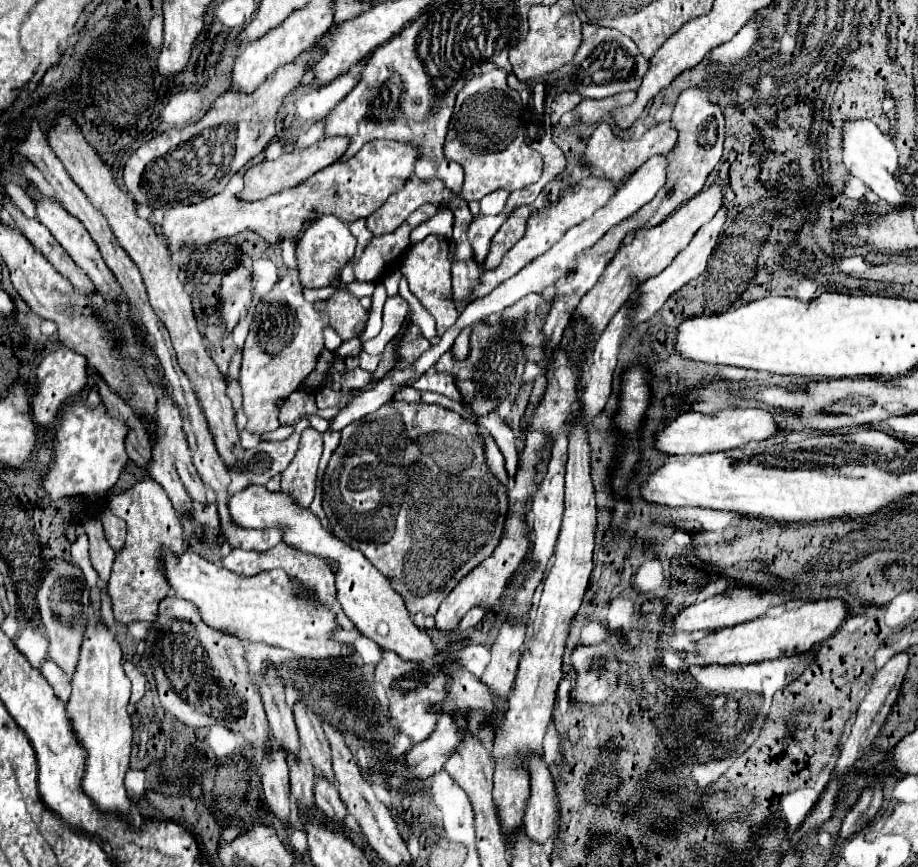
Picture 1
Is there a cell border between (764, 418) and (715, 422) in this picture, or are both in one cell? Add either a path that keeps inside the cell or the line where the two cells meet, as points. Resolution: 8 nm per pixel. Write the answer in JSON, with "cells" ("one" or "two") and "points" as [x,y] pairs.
{"cells":"one","points":[[740,416]]}

